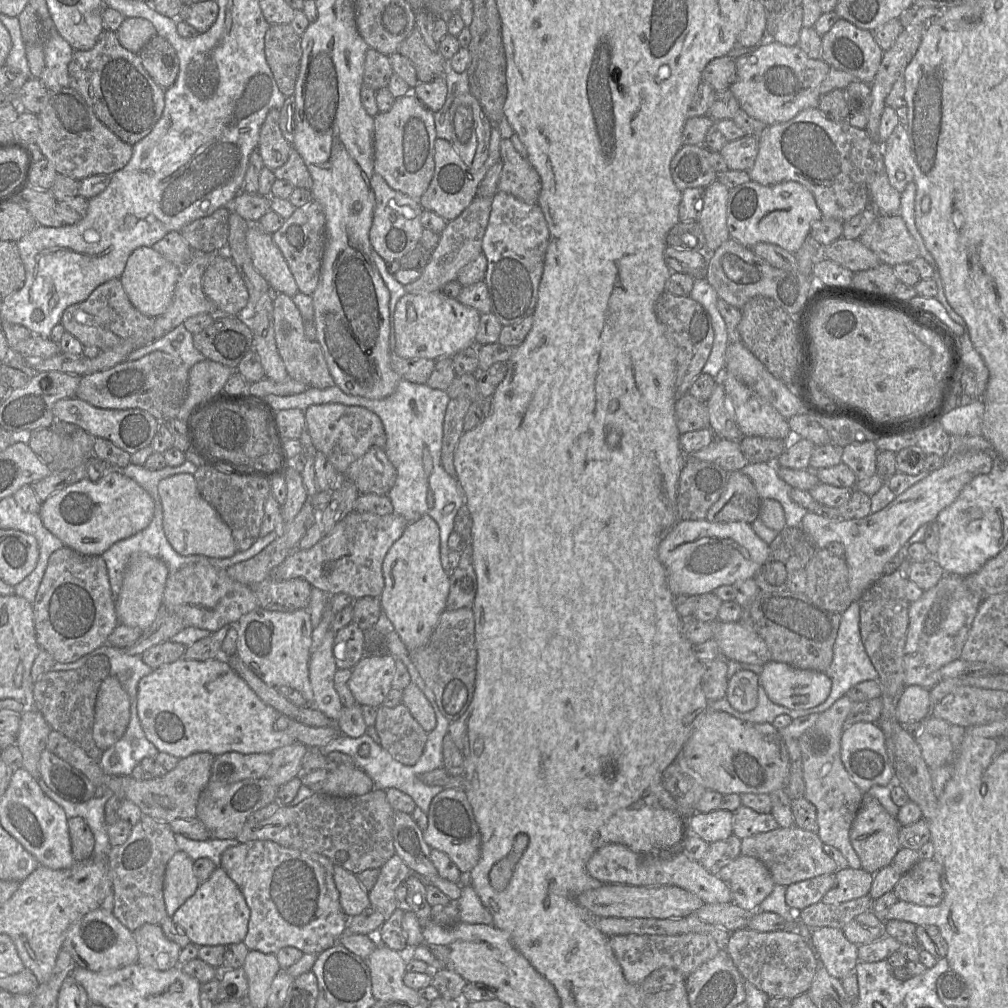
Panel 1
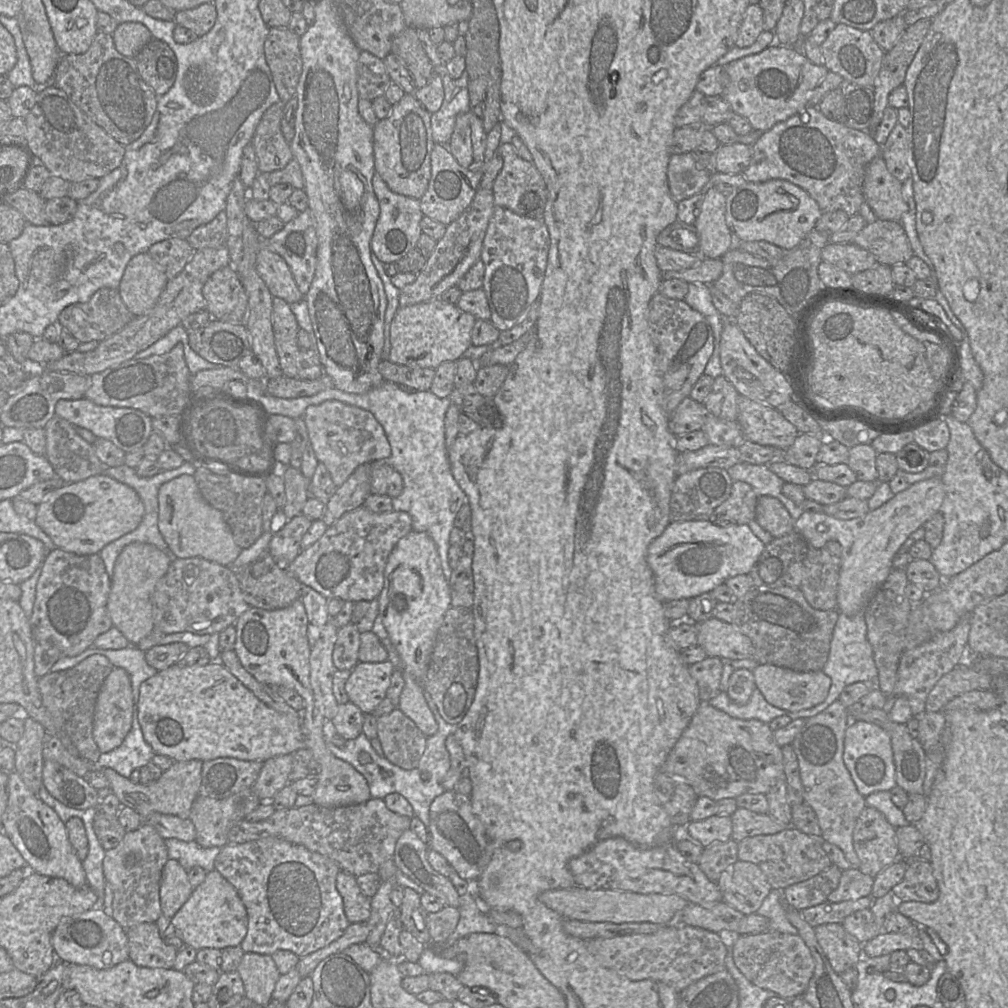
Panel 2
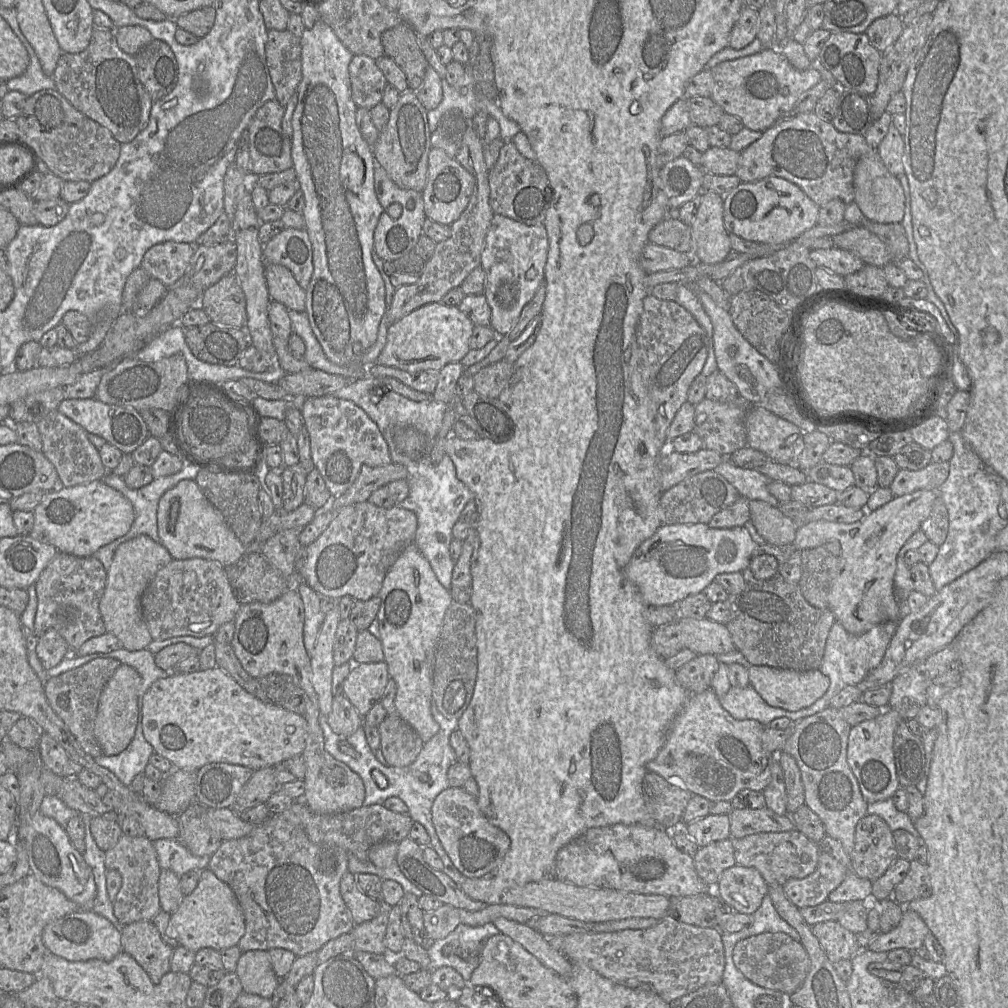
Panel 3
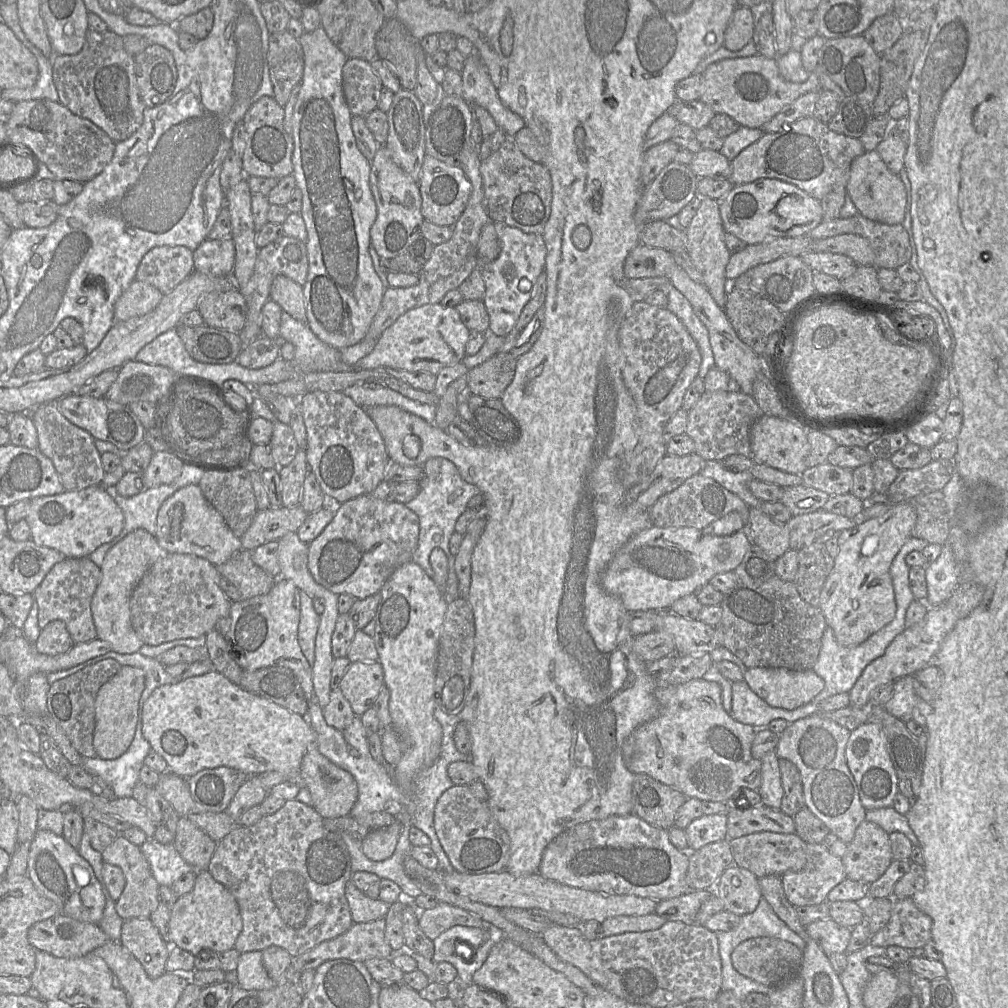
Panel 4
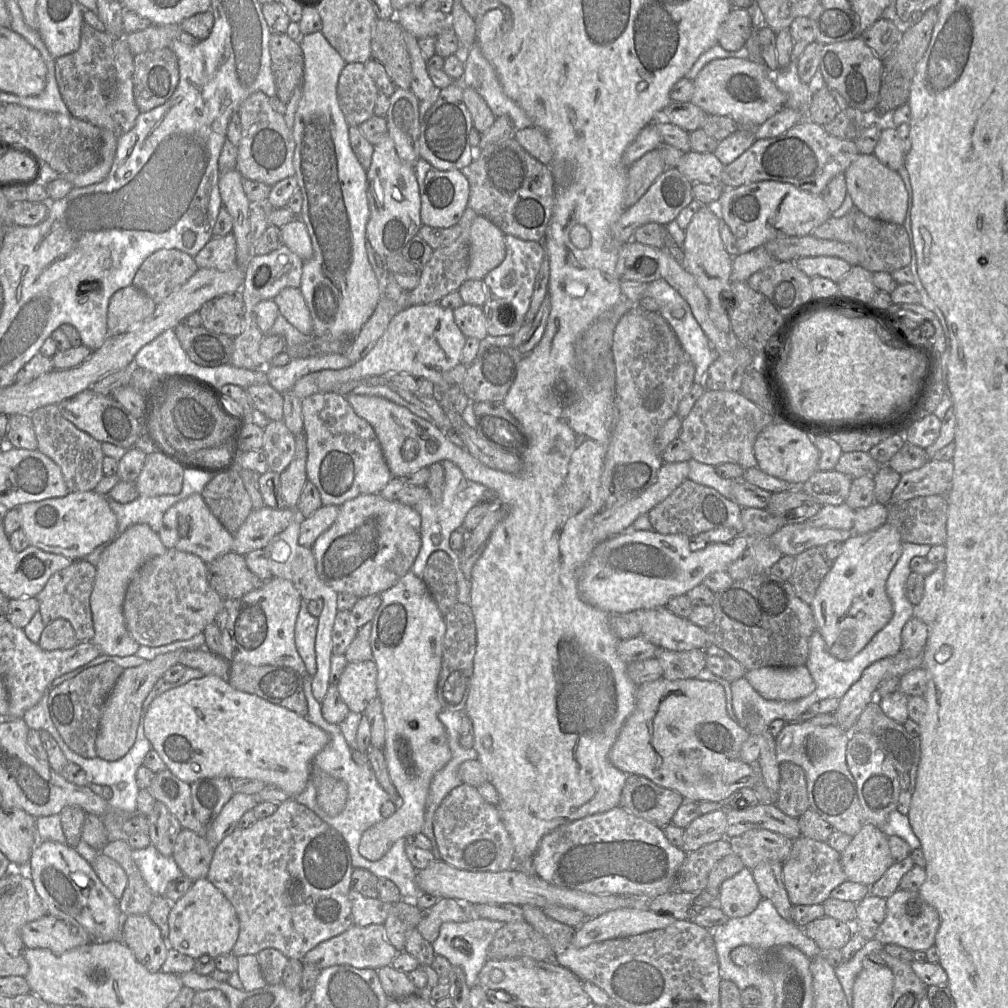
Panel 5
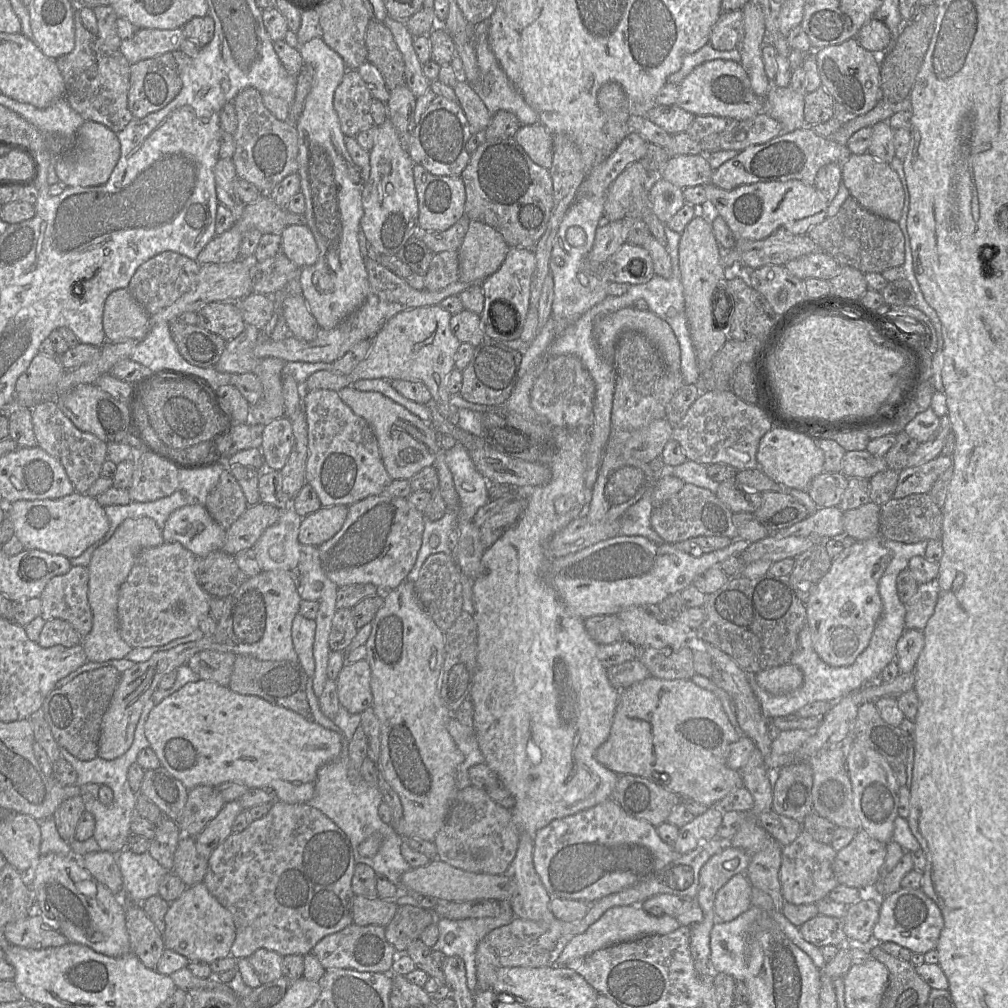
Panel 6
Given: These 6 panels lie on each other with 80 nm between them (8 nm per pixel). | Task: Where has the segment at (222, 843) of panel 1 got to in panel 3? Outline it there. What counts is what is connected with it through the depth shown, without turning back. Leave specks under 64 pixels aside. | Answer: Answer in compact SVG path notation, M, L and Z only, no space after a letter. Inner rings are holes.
M158 839L152 841L159 866L168 869L180 878L191 870L206 870L211 856L195 856L178 839Z

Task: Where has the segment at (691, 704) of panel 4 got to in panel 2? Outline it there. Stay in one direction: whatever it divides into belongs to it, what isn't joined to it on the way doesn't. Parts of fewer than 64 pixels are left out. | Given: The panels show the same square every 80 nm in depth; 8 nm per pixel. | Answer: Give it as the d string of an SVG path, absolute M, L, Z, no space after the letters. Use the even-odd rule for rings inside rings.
M701 701L659 771L687 782L698 796L714 801L745 793L766 794L785 775L781 748L768 723L734 718Z

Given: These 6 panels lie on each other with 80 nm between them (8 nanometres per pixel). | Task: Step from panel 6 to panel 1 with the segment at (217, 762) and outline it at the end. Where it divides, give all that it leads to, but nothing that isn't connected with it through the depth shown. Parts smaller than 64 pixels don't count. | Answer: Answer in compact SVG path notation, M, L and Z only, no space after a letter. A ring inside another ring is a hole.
M224 657L205 661L180 658L154 669L139 681L137 710L146 738L159 752L178 759L198 752L208 752L214 756L227 752L272 753L296 741L285 731L276 729L276 720L282 714L264 703Z

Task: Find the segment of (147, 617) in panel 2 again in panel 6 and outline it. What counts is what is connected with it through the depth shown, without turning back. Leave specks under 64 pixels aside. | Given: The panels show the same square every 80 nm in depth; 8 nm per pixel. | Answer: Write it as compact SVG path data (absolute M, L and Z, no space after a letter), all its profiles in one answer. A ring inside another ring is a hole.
M149 517L124 520L111 538L92 554L89 565L88 602L92 610L91 631L81 639L88 662L104 662L123 659L132 650L121 637L118 625L117 605L119 589L128 577L135 558L144 548L162 545L162 530Z

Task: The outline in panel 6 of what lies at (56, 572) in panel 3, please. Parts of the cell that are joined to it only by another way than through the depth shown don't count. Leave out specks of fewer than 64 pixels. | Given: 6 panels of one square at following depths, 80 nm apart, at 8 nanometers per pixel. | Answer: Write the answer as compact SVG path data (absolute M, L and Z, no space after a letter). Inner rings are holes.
M72 566L63 575L51 578L39 596L41 600L41 617L45 621L62 619L69 622L83 638L92 629L93 615L88 602L89 572L85 566Z

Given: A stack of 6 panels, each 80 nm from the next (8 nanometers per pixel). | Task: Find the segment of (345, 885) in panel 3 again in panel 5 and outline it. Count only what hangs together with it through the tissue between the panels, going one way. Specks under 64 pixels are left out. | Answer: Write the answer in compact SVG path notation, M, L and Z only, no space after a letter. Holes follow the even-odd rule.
M351 888L349 898L352 905L353 925L364 927L384 924L394 903L380 898L369 898Z

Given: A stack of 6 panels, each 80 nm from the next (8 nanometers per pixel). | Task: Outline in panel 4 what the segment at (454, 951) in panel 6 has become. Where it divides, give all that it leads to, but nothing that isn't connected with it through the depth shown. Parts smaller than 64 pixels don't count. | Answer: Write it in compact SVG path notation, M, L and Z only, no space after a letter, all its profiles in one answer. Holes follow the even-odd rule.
M484 920L478 928L453 926L433 940L432 960L435 963L449 962L456 968L462 981L471 985L474 973L482 967L492 947L504 938L505 933L501 929ZM447 941L460 943L452 955L444 955L441 952L443 943Z

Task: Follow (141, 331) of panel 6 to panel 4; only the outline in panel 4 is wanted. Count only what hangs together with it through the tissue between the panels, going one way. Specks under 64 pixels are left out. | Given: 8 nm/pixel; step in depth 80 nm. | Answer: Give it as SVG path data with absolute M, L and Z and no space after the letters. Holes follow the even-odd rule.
M134 280L114 304L114 323L143 316L152 311L163 294L155 287Z

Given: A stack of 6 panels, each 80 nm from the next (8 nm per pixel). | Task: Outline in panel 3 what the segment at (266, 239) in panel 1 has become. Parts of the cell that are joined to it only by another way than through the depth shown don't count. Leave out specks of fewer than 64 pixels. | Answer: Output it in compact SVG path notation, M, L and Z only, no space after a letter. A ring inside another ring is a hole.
M278 264L266 265L264 268L264 276L269 296L272 301L283 304L289 310L297 312L305 311L306 290L298 284L292 272L288 268Z

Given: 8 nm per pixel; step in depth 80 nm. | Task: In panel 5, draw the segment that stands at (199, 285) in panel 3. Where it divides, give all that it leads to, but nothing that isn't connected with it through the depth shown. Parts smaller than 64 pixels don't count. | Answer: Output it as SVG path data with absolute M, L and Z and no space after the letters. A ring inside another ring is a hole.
M233 233L213 237L196 254L194 260L198 268L228 270L236 265L236 239Z

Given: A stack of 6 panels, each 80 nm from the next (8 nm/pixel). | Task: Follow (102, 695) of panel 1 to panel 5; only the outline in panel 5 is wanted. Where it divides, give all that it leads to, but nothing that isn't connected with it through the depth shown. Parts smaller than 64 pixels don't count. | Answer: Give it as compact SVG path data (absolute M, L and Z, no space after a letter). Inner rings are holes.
M185 649L161 654L139 666L123 670L102 709L95 743L99 758L106 761L117 761L128 753L136 739L143 701L164 673L178 663L183 650Z

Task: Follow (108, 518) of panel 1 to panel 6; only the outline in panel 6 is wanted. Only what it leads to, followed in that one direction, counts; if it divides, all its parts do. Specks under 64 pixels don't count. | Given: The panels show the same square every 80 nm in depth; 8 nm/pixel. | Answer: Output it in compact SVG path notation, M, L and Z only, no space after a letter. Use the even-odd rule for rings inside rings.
M78 492L57 499L18 500L11 503L6 516L11 519L14 535L25 549L37 549L68 559L80 556L110 527L105 509L96 498Z

